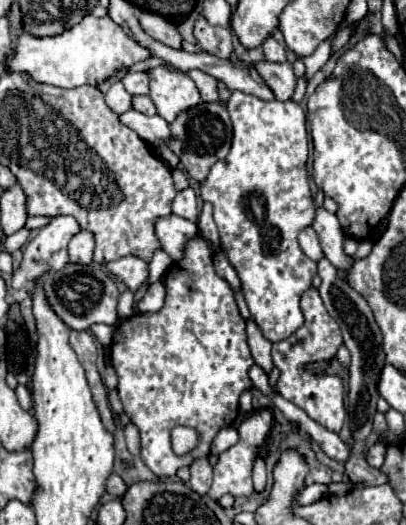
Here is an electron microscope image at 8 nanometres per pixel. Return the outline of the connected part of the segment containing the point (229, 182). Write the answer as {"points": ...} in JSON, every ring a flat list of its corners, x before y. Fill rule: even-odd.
{"points":[[235,91,227,111,233,121,231,151,223,161,217,161,207,179,201,183,201,197,213,205,213,217,219,229,219,237,227,251,231,265,235,267,243,297,251,311,253,321,269,341,283,341,303,325,303,313,299,311,299,297,311,287,311,279,317,273,315,261,303,255,297,233,309,227,315,217,315,205,309,191,309,177,305,163,309,157,307,119,299,103,295,101,261,101,253,95]]}

